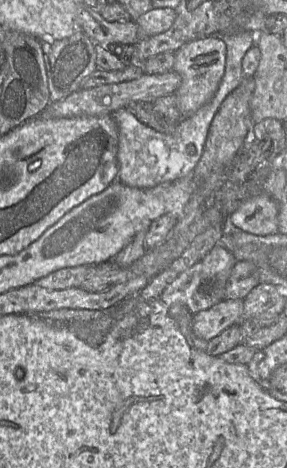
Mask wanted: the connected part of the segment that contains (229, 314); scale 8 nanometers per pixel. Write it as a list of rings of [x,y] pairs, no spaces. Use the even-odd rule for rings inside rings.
[[[243,299],[223,300],[193,315],[192,329],[197,338],[208,341],[225,329],[243,321]]]

